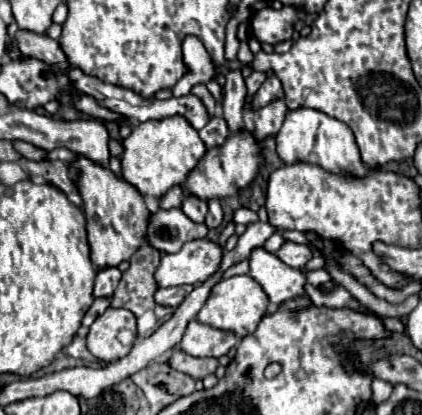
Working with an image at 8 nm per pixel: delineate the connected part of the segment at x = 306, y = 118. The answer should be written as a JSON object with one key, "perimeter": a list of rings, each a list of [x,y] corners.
{"perimeter":[[[296,108],[286,112],[286,120],[280,132],[276,134],[276,152],[286,164],[310,162],[322,166],[328,172],[346,170],[352,172],[354,176],[364,176],[368,170],[360,160],[360,152],[350,128],[340,120],[330,118],[314,108]]]}

